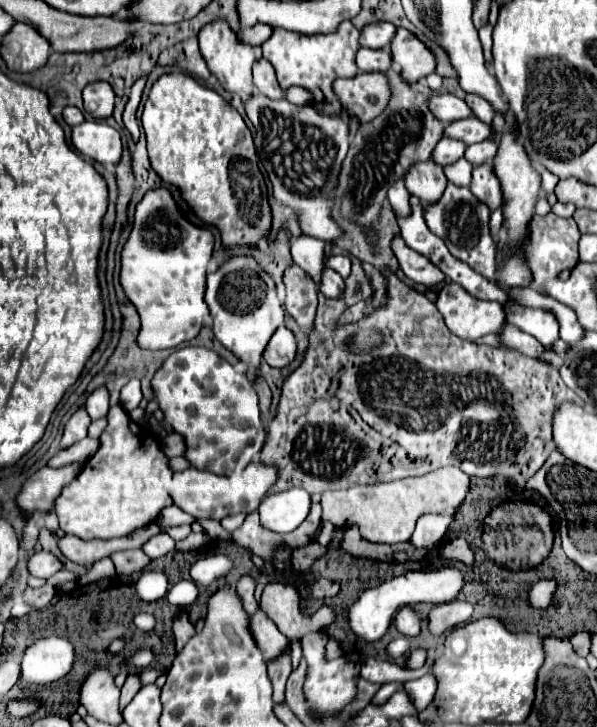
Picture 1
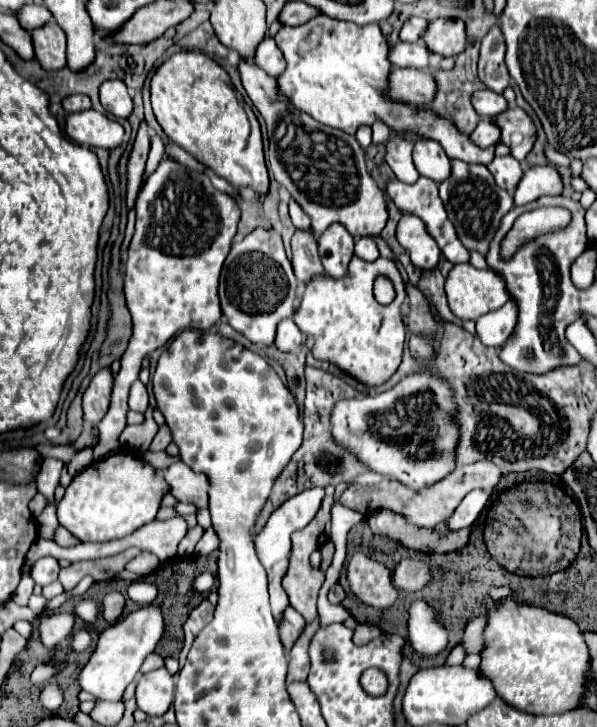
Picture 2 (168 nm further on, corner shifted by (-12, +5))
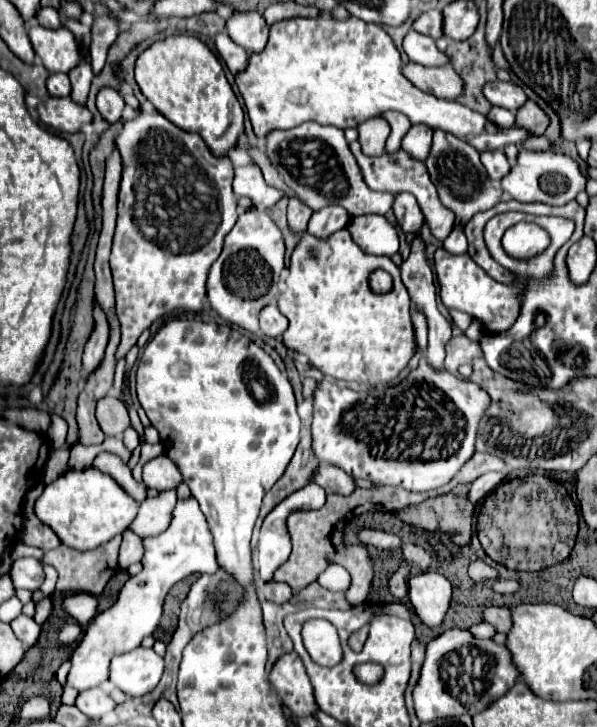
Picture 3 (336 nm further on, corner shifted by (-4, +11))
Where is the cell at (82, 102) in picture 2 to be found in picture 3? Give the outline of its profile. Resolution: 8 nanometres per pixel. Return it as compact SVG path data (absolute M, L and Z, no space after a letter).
M50 74L46 88L50 96L70 96L70 80L66 74Z

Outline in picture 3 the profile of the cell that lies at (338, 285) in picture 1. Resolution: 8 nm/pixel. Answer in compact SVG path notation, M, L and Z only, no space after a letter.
M326 206L316 210L310 216L308 222L308 232L316 234L316 236L328 236L340 228L344 228L348 224L350 216L342 206Z

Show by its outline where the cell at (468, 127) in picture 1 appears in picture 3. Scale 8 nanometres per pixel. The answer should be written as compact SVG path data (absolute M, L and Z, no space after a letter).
M528 100L528 104L524 104L524 108L520 108L520 112L516 112L516 126L528 128L528 132L532 132L534 136L542 136L546 132L548 124L550 124L550 118L532 100Z

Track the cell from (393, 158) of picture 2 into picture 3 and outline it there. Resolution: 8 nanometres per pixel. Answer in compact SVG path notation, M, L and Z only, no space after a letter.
M392 110L384 112L382 118L388 120L388 124L392 128L390 138L388 138L388 152L396 152L396 150L400 150L400 140L404 136L404 132L408 132L408 128L410 128L410 120L404 114L392 112Z

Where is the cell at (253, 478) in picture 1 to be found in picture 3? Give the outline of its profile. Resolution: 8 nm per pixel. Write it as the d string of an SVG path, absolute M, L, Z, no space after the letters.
M160 454L144 464L142 480L148 488L160 490L160 488L176 488L182 482L182 476L170 458L166 454Z

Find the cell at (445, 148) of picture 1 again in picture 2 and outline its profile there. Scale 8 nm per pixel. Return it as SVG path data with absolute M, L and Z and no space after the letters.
M480 118L478 126L470 134L470 140L480 148L494 146L498 142L498 138L500 138L500 130L496 124L492 124L490 118Z

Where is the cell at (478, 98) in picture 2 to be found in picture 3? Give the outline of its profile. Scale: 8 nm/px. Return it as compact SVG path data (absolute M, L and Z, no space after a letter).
M502 80L486 84L484 86L484 96L494 106L502 106L502 108L508 108L512 112L522 108L524 102L528 102L528 96L526 96L522 86L516 86L514 82L502 82Z

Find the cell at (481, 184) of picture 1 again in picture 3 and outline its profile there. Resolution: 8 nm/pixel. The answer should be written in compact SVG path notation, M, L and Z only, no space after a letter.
M486 150L480 154L480 160L492 180L502 180L510 172L510 164L502 150Z

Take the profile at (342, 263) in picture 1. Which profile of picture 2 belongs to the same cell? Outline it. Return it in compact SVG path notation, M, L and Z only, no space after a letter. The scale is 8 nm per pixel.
M364 236L364 238L356 240L356 244L360 244L360 246L358 246L358 250L354 250L354 254L356 254L358 258L368 260L368 262L372 262L372 260L376 260L376 258L378 258L378 248L376 248L376 244L372 242L372 238L370 238L370 236Z

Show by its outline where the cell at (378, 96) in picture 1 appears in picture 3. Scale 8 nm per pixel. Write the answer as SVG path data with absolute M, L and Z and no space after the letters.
M408 64L404 66L404 76L408 76L408 80L416 84L416 88L446 100L456 100L458 96L464 94L464 80L450 64L438 68Z

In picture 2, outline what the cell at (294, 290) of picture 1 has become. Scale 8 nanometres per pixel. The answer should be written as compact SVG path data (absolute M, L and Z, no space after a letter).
M296 230L292 236L292 268L302 284L308 284L308 280L312 280L316 274L324 276L314 232Z

